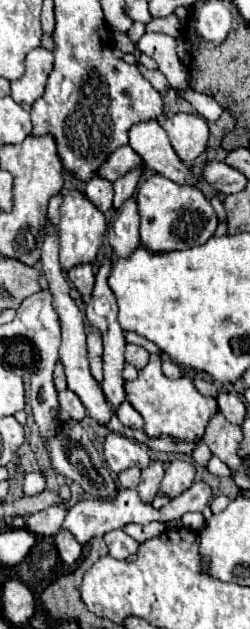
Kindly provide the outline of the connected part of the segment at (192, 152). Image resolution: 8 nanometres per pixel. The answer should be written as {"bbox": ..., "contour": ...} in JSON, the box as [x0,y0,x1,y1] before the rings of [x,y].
{"bbox":[162,113,208,163],"contour":[[[178,113],[174,117],[166,117],[162,127],[168,133],[176,155],[184,163],[192,163],[206,149],[208,125],[202,123],[202,117]]]}

